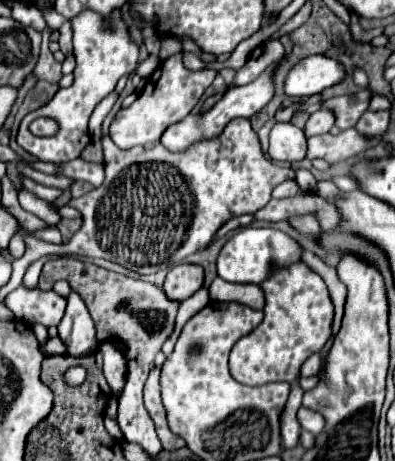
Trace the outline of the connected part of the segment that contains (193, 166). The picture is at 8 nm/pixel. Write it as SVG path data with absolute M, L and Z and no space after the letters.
M248 118L230 120L222 136L216 136L208 142L198 142L186 152L168 152L162 144L154 144L150 148L136 146L130 150L120 150L110 138L104 138L102 146L106 180L100 188L94 188L82 198L70 202L76 210L80 210L84 222L68 244L58 246L58 254L68 252L84 258L104 258L140 274L152 274L170 268L190 254L208 248L226 220L248 212L254 214L256 210L264 208L272 198L276 184L294 176L292 168L284 170L272 160L264 158L258 136L252 130Z

